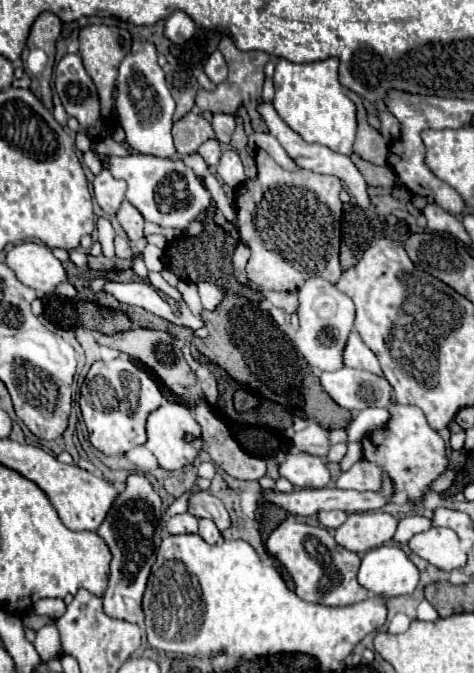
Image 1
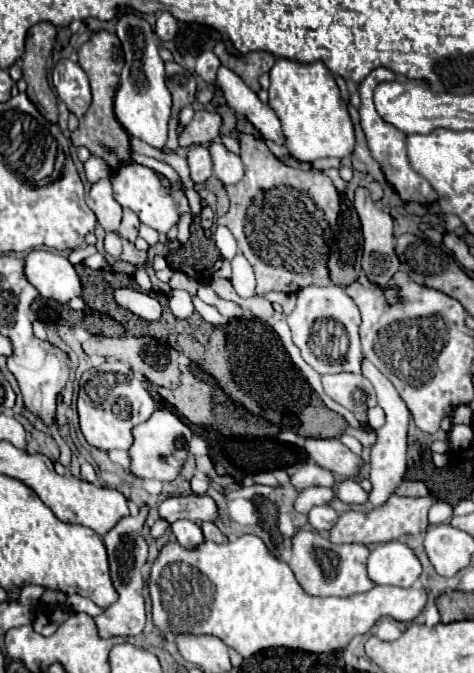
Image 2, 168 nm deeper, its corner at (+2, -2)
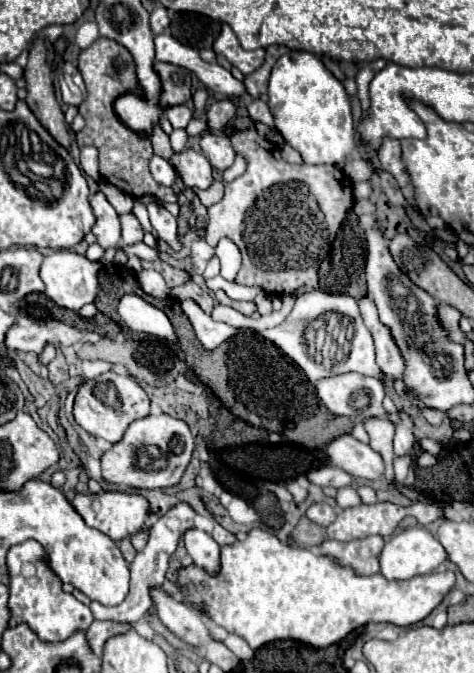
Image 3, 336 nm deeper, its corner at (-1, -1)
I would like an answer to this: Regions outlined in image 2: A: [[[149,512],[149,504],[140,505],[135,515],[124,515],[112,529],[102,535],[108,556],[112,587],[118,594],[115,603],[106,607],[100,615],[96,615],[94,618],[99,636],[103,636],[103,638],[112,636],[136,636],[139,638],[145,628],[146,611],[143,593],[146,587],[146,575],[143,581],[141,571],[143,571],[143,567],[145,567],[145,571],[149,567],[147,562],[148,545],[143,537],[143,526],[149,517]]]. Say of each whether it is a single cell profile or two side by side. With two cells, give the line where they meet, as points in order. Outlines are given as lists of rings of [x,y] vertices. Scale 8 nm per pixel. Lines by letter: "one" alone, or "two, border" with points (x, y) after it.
A: one

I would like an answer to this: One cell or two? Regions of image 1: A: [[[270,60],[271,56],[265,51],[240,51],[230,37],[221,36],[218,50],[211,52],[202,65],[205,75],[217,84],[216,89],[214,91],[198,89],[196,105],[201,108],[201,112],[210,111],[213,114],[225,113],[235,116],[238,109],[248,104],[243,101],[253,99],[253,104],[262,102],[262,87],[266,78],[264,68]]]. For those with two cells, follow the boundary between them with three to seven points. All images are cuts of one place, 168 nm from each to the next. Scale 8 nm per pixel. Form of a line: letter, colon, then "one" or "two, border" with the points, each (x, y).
A: two, border (218, 49), (226, 63), (227, 74), (217, 84)

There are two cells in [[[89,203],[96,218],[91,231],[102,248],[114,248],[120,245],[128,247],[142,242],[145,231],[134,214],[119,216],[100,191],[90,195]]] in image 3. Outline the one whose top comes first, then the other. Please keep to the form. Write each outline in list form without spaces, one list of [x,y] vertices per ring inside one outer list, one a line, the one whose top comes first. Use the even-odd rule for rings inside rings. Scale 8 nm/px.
[[[98,191],[90,195],[89,203],[96,218],[91,231],[96,236],[97,243],[104,249],[122,245],[119,215],[106,200],[106,196]]]
[[[132,213],[119,216],[121,224],[121,243],[122,245],[133,246],[142,242],[144,237],[144,229]]]

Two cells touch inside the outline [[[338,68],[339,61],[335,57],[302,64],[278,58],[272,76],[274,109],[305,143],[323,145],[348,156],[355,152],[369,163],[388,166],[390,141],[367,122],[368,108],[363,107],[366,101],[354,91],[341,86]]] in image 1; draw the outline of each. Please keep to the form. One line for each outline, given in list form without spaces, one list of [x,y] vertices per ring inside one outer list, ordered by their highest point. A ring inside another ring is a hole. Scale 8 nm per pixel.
[[[335,57],[302,64],[278,58],[272,76],[275,88],[272,104],[279,117],[305,143],[323,145],[331,151],[351,156],[358,127],[356,107],[344,93],[338,68],[339,61]]]
[[[344,88],[344,93],[353,101],[356,107],[358,127],[356,129],[353,151],[361,159],[365,159],[369,163],[388,166],[390,141],[385,139],[380,131],[373,126],[371,127],[367,122],[368,108],[363,107],[363,105],[366,105],[366,101],[360,95],[354,93],[354,91],[350,91],[349,88]]]

